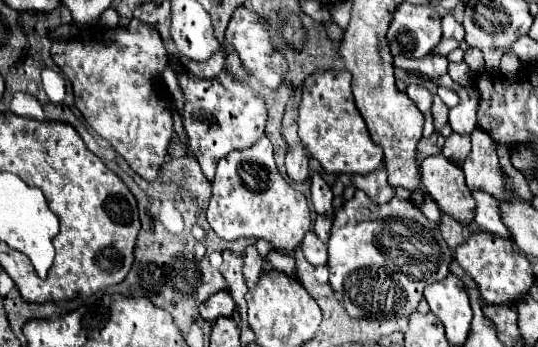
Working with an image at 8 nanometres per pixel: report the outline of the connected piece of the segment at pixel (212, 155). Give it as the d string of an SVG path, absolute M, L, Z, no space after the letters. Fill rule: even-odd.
M183 73L179 75L179 85L185 93L187 109L183 127L205 177L213 179L219 159L223 159L231 151L249 149L251 145L255 145L255 141L259 141L259 137L263 137L267 117L265 101L247 83L235 81L227 73L215 79L201 79L191 77L191 73Z

